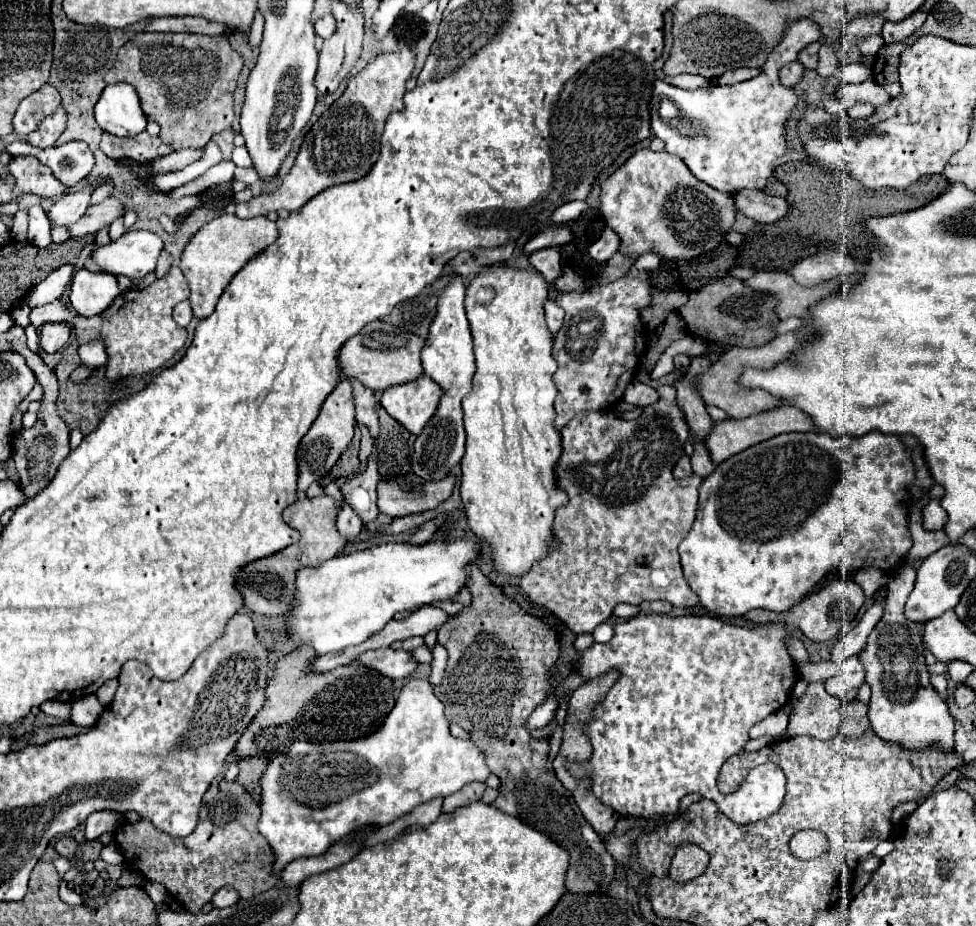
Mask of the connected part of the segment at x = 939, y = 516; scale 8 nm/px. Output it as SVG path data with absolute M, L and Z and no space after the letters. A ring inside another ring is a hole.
M930 499L930 503L924 507L924 513L922 515L924 515L922 527L926 531L938 531L938 529L942 529L944 523L940 523L940 521L946 521L946 517L948 517L938 499Z

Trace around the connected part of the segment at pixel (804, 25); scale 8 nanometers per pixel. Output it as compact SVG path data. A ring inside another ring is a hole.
M796 19L786 25L778 47L764 63L764 71L750 81L730 87L708 85L692 91L668 85L664 81L654 81L652 99L648 105L652 133L666 143L668 153L678 155L690 173L706 185L730 195L742 189L764 189L768 177L774 173L772 161L786 151L784 119L790 117L792 107L798 103L794 91L780 85L778 69L780 65L794 61L802 45L822 39L822 31L812 19ZM664 99L672 101L682 117L676 117L672 123L664 121L660 117L660 103Z

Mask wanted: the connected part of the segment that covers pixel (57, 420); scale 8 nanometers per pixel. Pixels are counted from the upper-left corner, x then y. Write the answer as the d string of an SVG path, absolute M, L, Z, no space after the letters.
M14 325L8 333L2 335L2 339L10 341L12 349L26 359L28 367L34 371L38 383L40 383L42 389L44 389L44 397L42 397L42 401L40 401L42 407L40 407L40 411L38 411L38 421L36 421L36 425L34 425L32 429L22 429L22 431L14 437L14 447L12 447L12 449L14 449L14 451L12 451L12 459L14 459L14 463L16 463L20 481L24 481L24 485L28 485L28 497L34 497L40 489L44 489L44 487L50 483L50 479L54 477L58 465L60 465L60 463L68 457L68 453L70 453L70 447L68 447L70 431L68 431L64 419L60 417L58 405L56 405L56 401L58 401L58 391L60 391L60 381L58 381L56 373L54 373L34 351L28 349L26 337L24 337L24 329L22 329L20 325Z

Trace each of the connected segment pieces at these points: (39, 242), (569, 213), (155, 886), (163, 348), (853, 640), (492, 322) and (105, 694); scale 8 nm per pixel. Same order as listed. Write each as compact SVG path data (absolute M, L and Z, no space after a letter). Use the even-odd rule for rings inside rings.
M34 205L28 209L30 229L28 229L28 241L36 247L46 247L52 243L50 239L50 221L46 217L46 211L40 205Z
M584 201L564 203L564 205L560 205L560 207L552 213L552 223L554 223L554 225L558 225L558 223L570 223L570 221L574 221L584 209L586 209L586 203L584 203Z
M148 881L144 889L146 889L146 891L148 891L148 895L152 897L152 901L156 901L156 903L162 903L162 901L164 901L164 895L166 895L166 889L164 889L164 885Z
M172 265L170 271L162 277L156 279L152 285L144 289L128 289L120 293L114 303L100 315L94 317L84 317L76 313L74 309L66 307L60 299L36 307L30 313L30 323L34 327L44 325L44 323L68 323L76 327L76 339L78 345L84 345L88 341L104 341L104 349L108 355L108 361L104 365L106 379L112 383L118 383L120 379L126 379L130 375L144 375L160 369L166 361L170 361L176 351L182 349L186 341L186 329L178 327L172 319L172 309L176 303L188 299L188 283L182 275L182 271Z
M886 601L874 603L874 605L864 613L862 621L838 641L838 645L836 645L834 651L832 651L832 659L842 659L842 661L846 661L848 657L856 655L856 653L864 647L868 633L870 633L870 631L874 629L874 625L880 621L880 617L882 617L882 613L884 613L884 607L886 607Z
M486 265L480 269L480 273L476 273L468 287L466 287L466 315L470 321L470 329L472 329L472 339L474 339L474 357L476 357L476 373L472 377L472 391L462 399L462 413L464 413L464 429L466 429L466 453L460 461L462 465L462 483L460 483L460 495L462 495L462 503L466 509L466 517L468 517L468 527L472 529L472 533L490 545L490 555L494 561L494 569L502 575L520 579L522 575L528 573L528 569L532 569L532 565L544 557L548 557L550 551L556 549L556 537L552 537L552 523L556 517L558 507L568 505L568 495L564 489L558 487L556 481L556 463L562 455L562 437L560 433L554 429L554 397L556 397L556 385L552 381L552 375L556 373L556 361L552 359L552 335L548 333L546 321L544 321L544 303L550 297L550 289L546 279L542 277L542 273L534 271L534 269L516 269L510 265Z
M112 679L112 681L106 681L106 683L96 691L96 697L100 699L100 703L102 703L104 707L108 707L108 705L112 703L116 689L118 689L118 679Z

